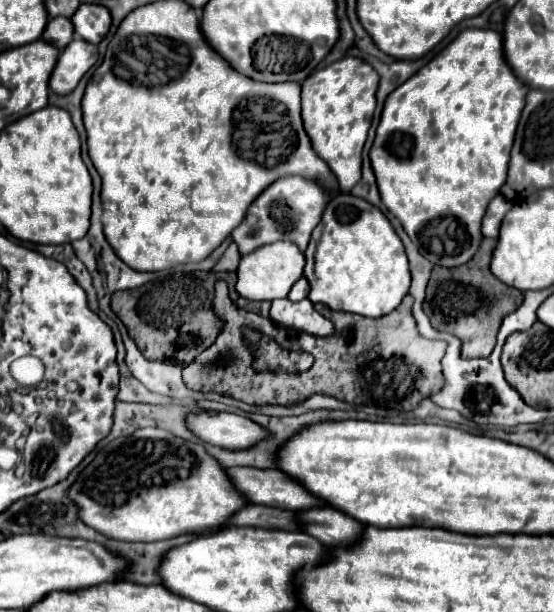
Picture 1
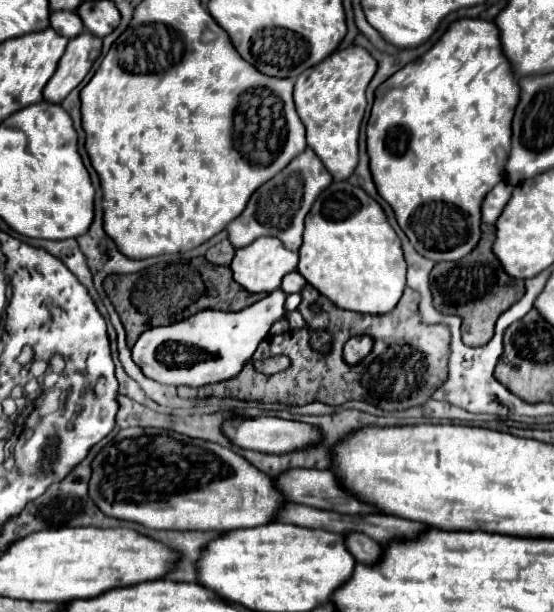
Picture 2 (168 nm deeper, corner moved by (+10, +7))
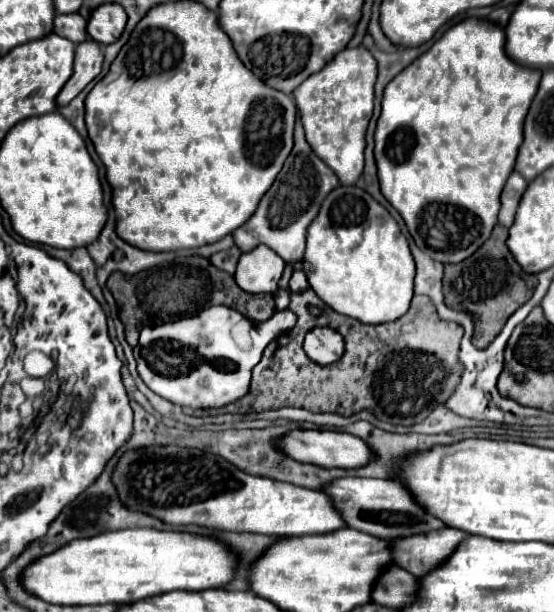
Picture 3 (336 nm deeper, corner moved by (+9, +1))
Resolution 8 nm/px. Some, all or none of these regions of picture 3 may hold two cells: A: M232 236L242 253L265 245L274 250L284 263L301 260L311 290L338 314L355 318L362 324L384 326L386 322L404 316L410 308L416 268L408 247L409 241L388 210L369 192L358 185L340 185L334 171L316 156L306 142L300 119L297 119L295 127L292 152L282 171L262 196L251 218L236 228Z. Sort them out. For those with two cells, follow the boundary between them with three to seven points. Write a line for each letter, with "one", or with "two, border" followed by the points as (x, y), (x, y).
A: two, border (339, 185), (321, 201), (317, 212), (306, 228), (302, 260)

